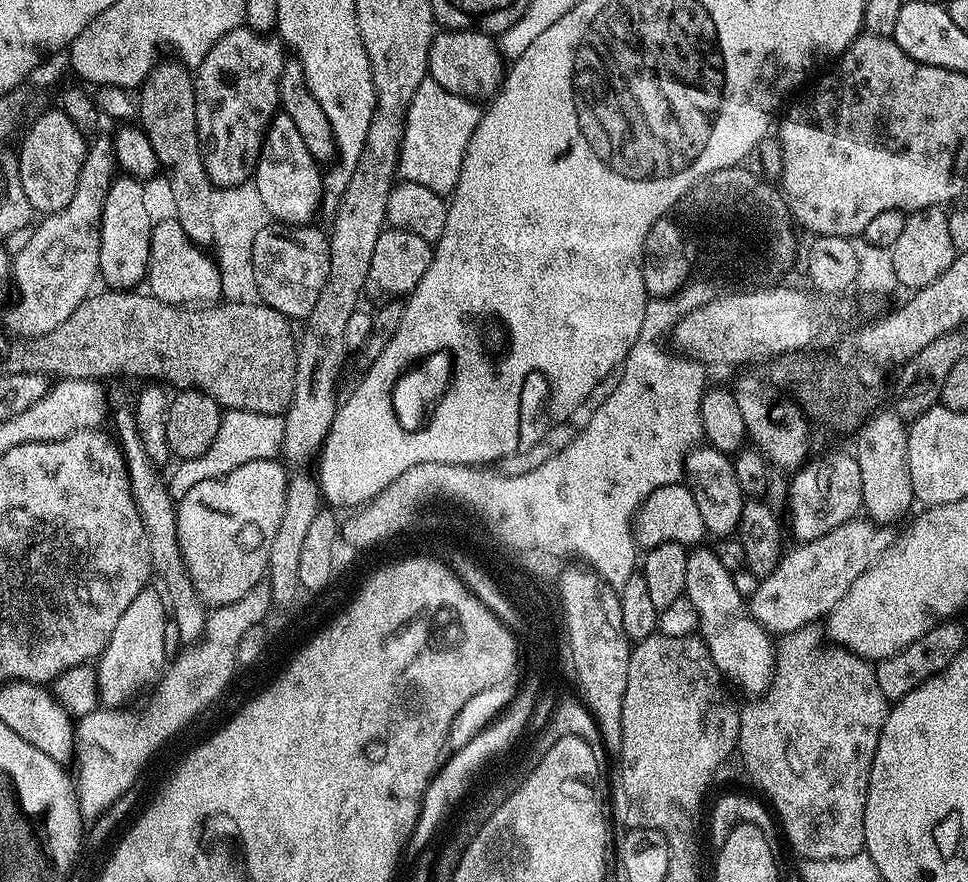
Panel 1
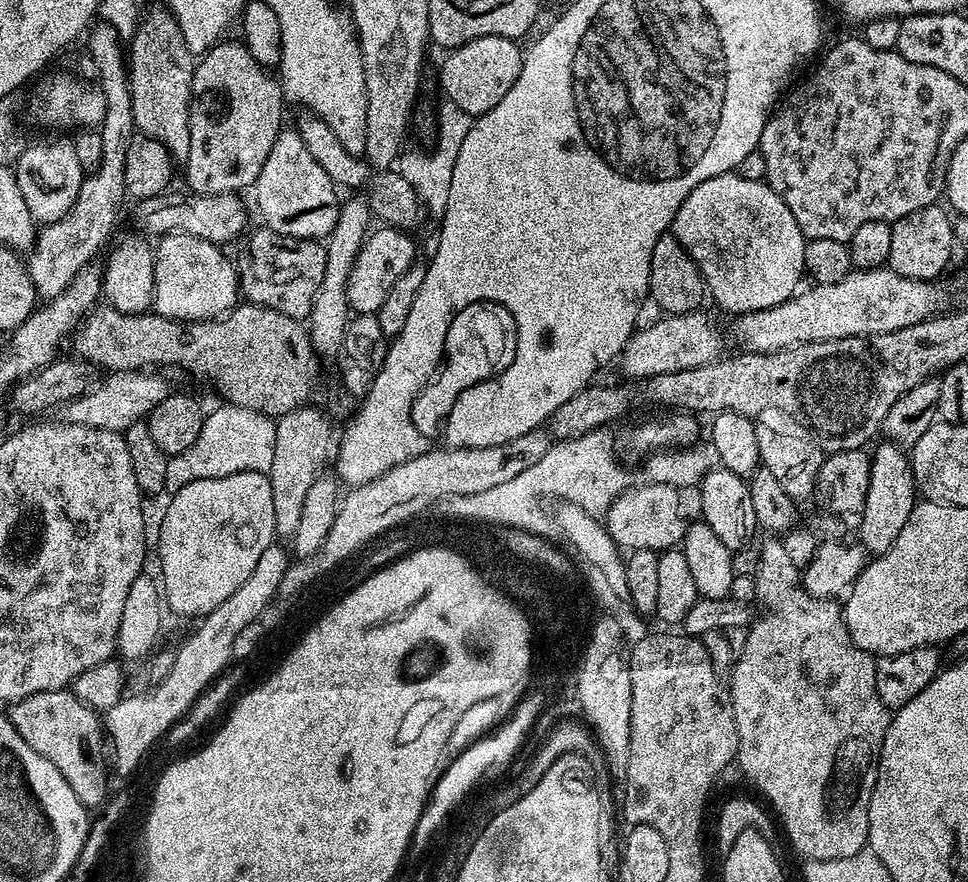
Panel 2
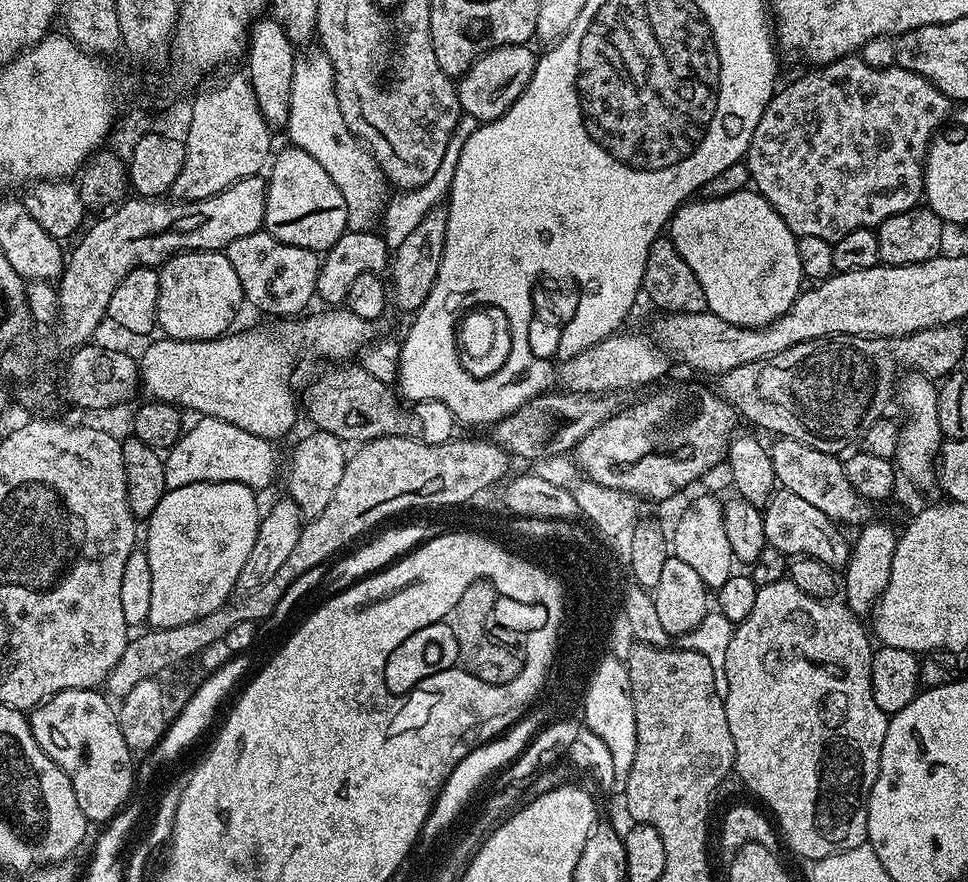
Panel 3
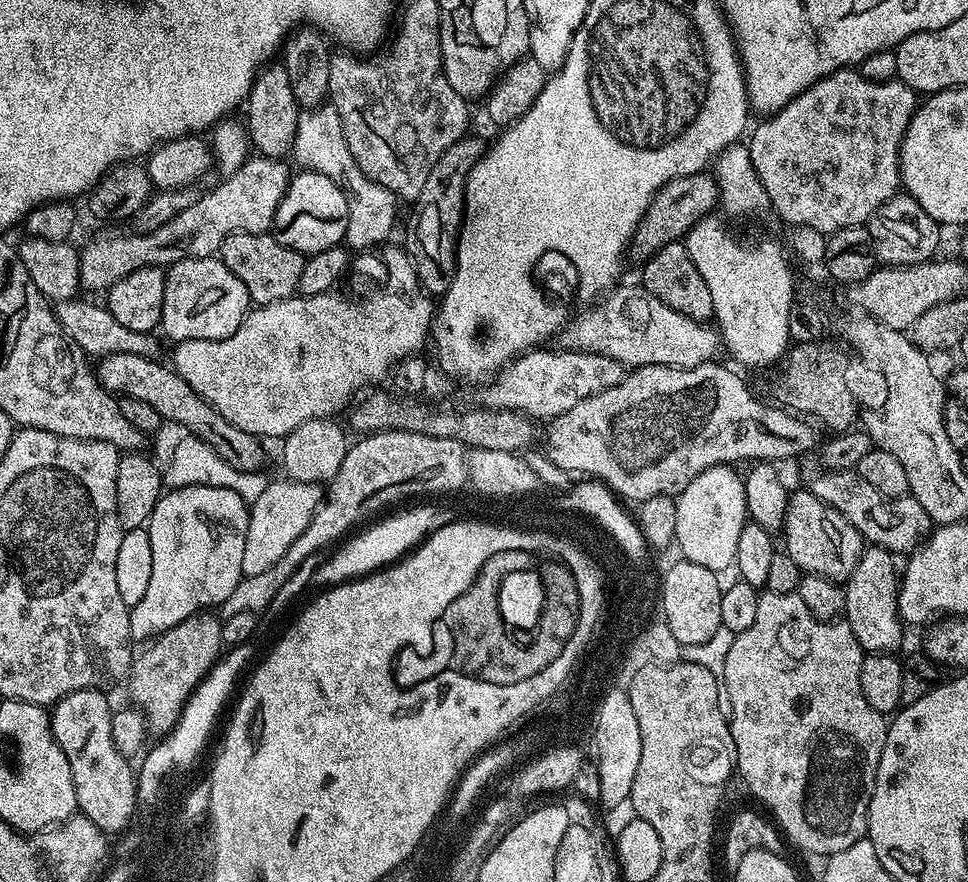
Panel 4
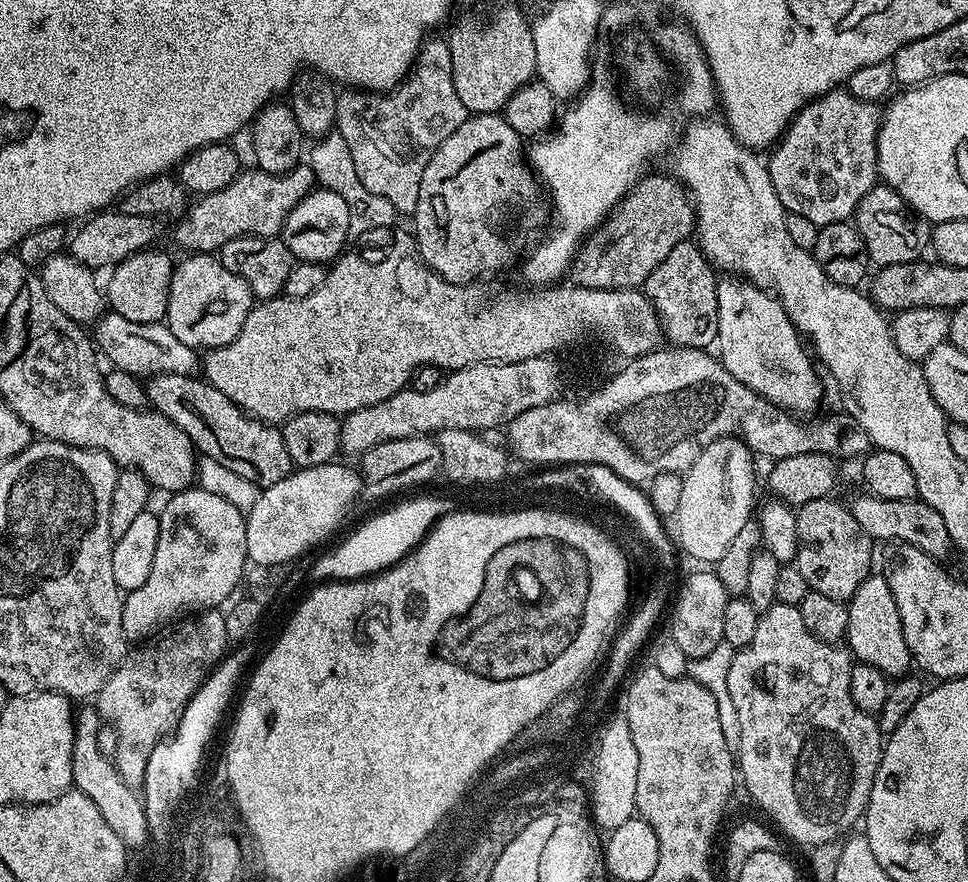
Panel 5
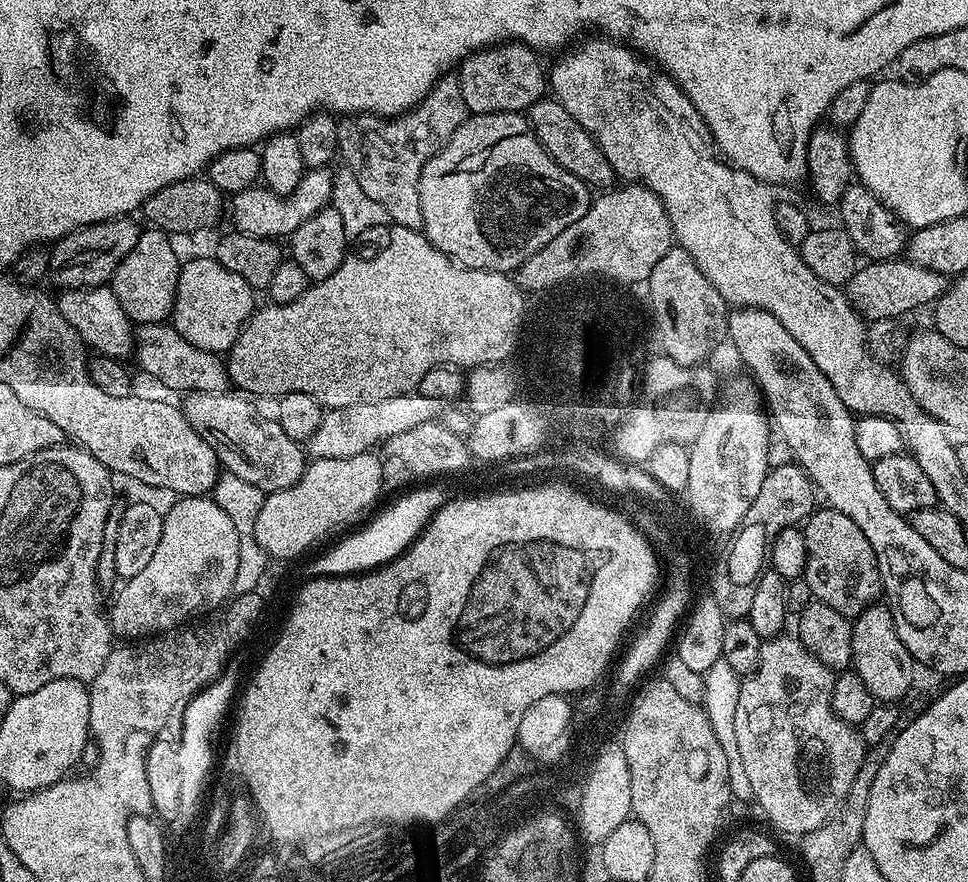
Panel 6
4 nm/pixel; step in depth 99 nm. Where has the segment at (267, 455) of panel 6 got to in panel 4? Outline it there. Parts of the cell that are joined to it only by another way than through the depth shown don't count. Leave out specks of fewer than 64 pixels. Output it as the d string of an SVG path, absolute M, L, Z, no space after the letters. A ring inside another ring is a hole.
M111 352L108 356L99 357L94 371L100 385L113 396L138 398L149 406L154 406L161 421L173 420L174 423L181 424L185 433L209 444L218 455L226 458L226 462L230 462L238 470L261 471L265 467L261 437L246 434L246 430L238 430L238 426L226 422L226 418L222 418L222 414L218 414L218 410L200 397L171 367L163 368L158 361L159 359L150 356Z

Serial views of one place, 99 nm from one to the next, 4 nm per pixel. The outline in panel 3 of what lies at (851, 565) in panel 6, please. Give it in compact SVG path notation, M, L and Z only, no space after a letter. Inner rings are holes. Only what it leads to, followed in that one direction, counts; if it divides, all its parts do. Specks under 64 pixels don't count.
M777 487L767 504L763 505L762 511L768 539L767 547L778 550L789 558L817 559L833 570L843 569L847 565L850 540L840 533L841 525L822 514L822 510L810 506L810 502L805 502L799 494L790 494L790 490Z

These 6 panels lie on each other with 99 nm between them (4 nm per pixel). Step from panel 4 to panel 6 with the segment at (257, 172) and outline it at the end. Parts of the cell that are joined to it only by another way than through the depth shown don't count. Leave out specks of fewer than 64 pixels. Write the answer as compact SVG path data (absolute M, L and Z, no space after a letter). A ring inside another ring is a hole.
M331 167L309 168L304 177L290 190L288 196L274 194L269 188L263 186L251 186L241 192L235 193L230 200L230 212L232 208L231 227L238 232L245 232L251 236L267 236L269 238L291 237L302 222L312 218L324 208L329 207L332 199L332 186L334 172Z

